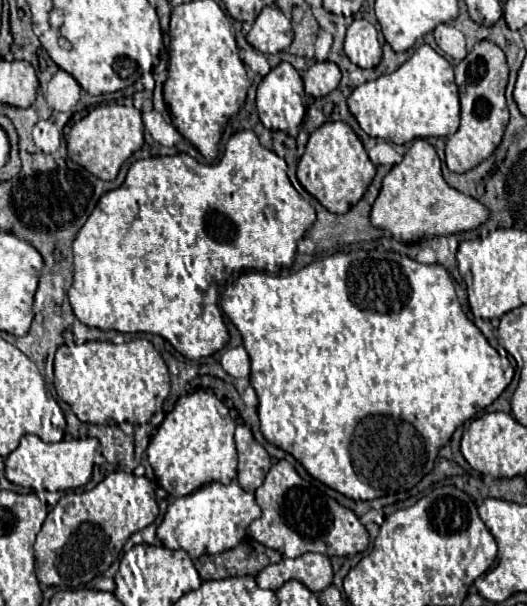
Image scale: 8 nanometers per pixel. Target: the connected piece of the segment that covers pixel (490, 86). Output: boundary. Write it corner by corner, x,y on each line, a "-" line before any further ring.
478,42
472,52
454,68
456,84
460,92
460,128
446,140
446,166
450,172
468,172
486,160
502,140
504,128
508,124
508,106
504,90
508,84
508,64
504,52
488,42

